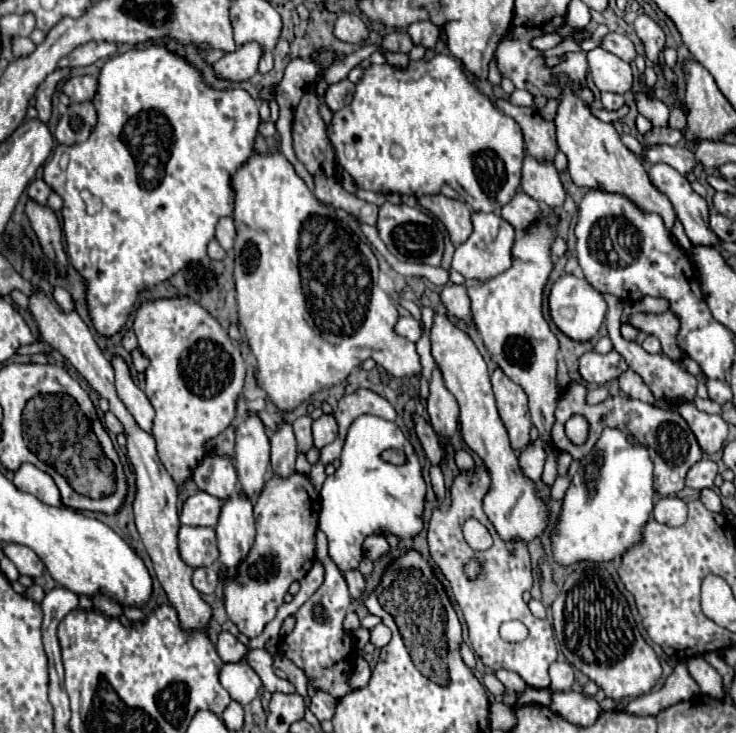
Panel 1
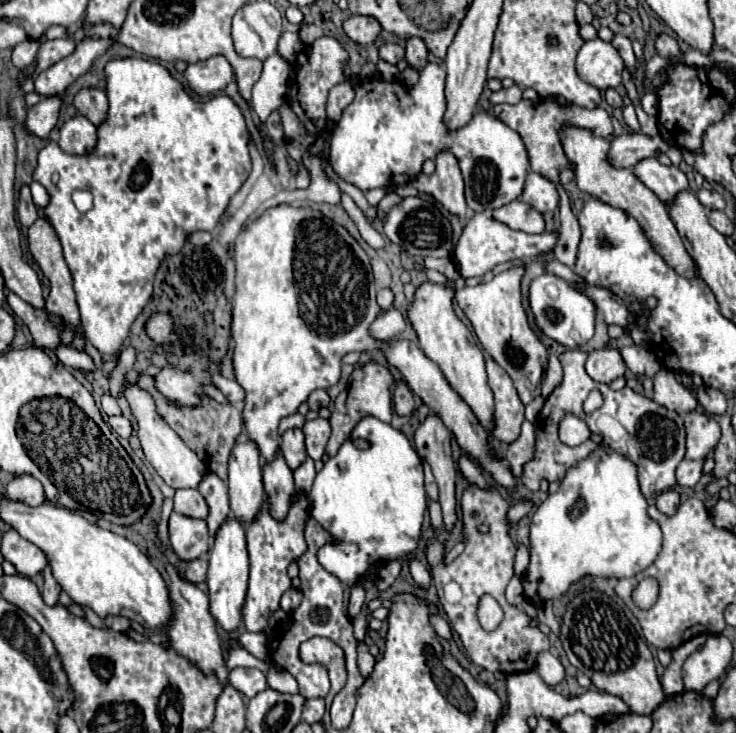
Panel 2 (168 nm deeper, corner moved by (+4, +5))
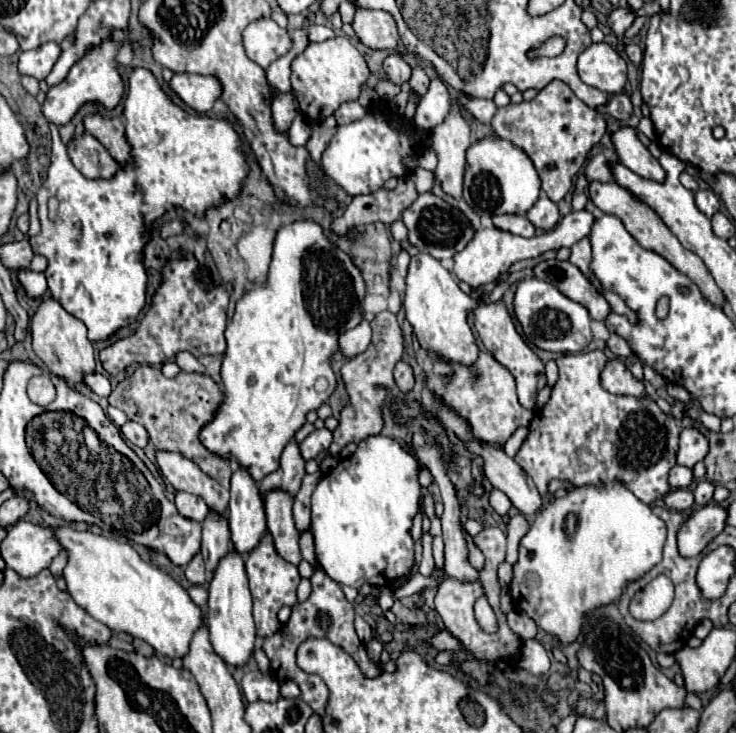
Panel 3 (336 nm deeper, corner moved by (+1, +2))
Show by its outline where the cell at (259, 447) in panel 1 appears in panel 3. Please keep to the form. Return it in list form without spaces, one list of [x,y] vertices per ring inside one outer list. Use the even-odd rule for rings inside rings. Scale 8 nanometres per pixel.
[[[239,467],[231,477],[231,501],[227,519],[231,541],[239,553],[249,553],[267,531],[263,497],[255,479],[243,467]]]

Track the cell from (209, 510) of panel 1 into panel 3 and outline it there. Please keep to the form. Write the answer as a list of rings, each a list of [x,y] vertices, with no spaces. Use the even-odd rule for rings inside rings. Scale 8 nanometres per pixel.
[[[179,491],[179,493],[175,495],[175,505],[177,505],[177,509],[179,509],[179,513],[181,513],[183,517],[193,519],[193,521],[199,521],[199,523],[201,523],[201,521],[207,517],[207,513],[209,513],[209,507],[207,507],[207,503],[205,503],[201,497],[191,495],[191,493],[183,493],[183,491]]]

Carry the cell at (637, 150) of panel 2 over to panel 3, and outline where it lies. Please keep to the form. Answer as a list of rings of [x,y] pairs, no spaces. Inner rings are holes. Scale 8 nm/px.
[[[605,149],[599,155],[595,155],[587,165],[585,173],[589,181],[613,181],[613,163],[619,163],[619,157],[615,149]]]

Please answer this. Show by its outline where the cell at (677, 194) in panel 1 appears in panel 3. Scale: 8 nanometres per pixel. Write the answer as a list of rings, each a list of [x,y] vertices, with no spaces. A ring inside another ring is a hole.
[[[621,127],[617,133],[613,133],[613,145],[619,155],[619,161],[637,173],[643,179],[651,179],[657,183],[663,183],[667,173],[663,171],[659,161],[655,159],[648,148],[637,137],[636,129]]]

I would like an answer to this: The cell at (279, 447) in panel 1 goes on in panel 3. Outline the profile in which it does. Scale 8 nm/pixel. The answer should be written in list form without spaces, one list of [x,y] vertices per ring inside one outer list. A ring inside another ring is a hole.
[[[281,489],[267,491],[265,513],[267,513],[267,531],[273,535],[277,553],[285,561],[299,565],[301,553],[299,531],[293,521],[293,497]]]

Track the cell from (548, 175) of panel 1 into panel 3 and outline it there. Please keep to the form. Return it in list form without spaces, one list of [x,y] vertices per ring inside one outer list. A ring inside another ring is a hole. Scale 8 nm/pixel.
[[[541,195],[535,205],[527,211],[527,217],[537,229],[549,231],[559,223],[559,209],[547,195]]]

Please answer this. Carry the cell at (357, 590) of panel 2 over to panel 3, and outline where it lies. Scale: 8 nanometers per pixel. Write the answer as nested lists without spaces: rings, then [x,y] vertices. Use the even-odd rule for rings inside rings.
[[[355,615],[355,631],[357,631],[357,635],[359,635],[359,639],[361,639],[363,643],[371,641],[371,637],[373,637],[371,627],[369,627],[369,625],[359,617],[359,615]]]

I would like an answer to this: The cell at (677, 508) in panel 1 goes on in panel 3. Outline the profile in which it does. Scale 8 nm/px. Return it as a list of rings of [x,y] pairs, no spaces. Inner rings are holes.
[[[675,489],[671,493],[665,495],[665,505],[669,509],[677,509],[677,511],[689,511],[693,509],[693,493],[689,489]]]

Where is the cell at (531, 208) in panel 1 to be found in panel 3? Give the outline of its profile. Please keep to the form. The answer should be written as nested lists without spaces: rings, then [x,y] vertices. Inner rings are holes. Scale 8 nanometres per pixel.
[[[495,215],[493,217],[493,225],[497,229],[521,235],[521,237],[533,237],[535,235],[535,227],[531,225],[531,221],[525,215]]]

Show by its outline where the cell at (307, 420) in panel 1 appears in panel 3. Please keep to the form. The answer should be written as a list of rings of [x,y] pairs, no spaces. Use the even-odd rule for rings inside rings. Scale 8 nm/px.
[[[289,441],[281,455],[281,467],[263,479],[259,483],[259,489],[261,493],[267,493],[271,489],[283,489],[295,495],[301,487],[303,475],[305,475],[305,459],[299,453],[297,441]]]

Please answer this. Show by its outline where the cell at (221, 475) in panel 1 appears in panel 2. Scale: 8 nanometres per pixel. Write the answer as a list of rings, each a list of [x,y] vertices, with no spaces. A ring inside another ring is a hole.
[[[208,472],[204,476],[204,480],[200,482],[198,486],[200,494],[204,496],[204,500],[208,502],[208,508],[210,508],[210,514],[206,518],[208,522],[208,532],[210,536],[214,538],[216,532],[220,530],[220,526],[228,520],[230,516],[230,506],[228,506],[228,490],[226,490],[226,484],[216,478],[216,474]]]

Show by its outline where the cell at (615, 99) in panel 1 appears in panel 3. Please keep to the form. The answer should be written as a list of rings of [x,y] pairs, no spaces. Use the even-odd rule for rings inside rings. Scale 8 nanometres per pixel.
[[[617,93],[617,95],[613,95],[609,99],[607,105],[598,107],[596,111],[601,114],[607,113],[607,115],[619,119],[619,121],[625,121],[625,119],[629,119],[633,107],[631,107],[631,101],[629,101],[629,97],[625,93]]]

